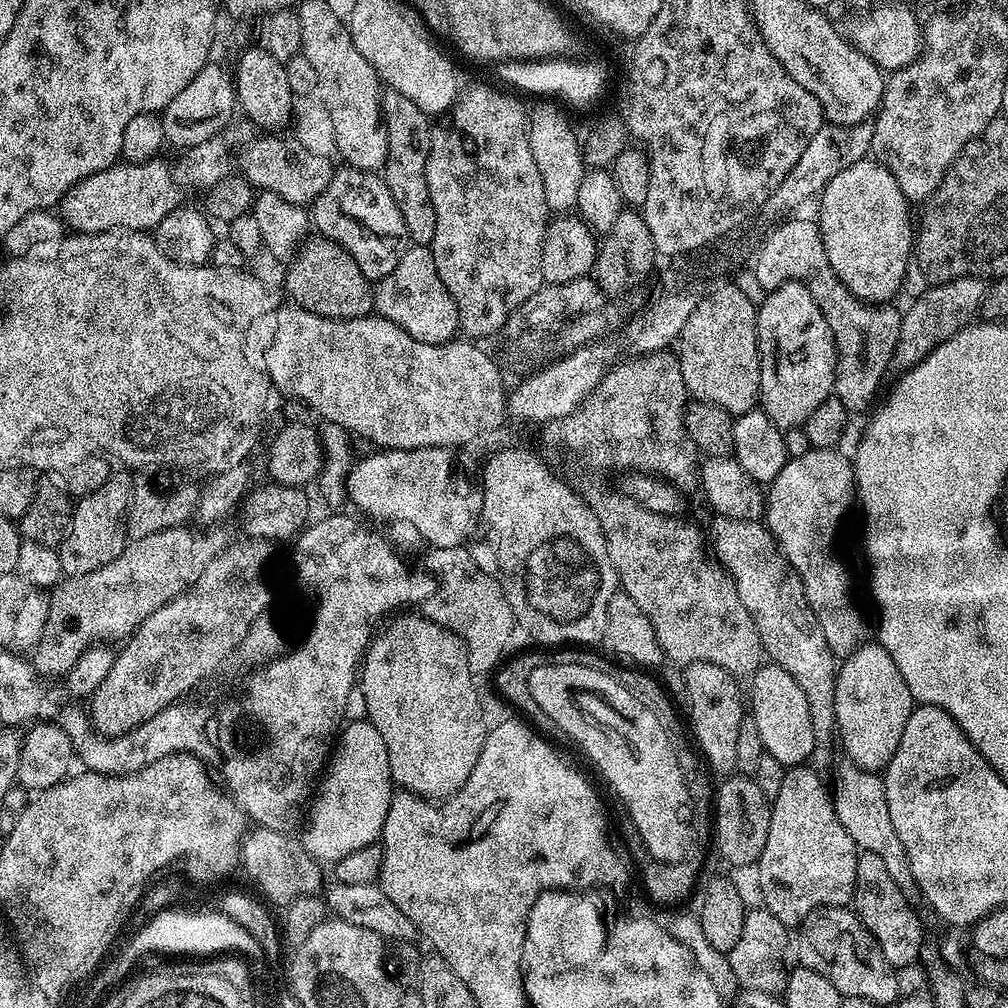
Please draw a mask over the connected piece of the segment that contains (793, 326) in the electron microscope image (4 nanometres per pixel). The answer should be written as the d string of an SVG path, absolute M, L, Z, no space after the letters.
M787 280L782 286L771 289L767 293L768 296L764 301L759 301L756 310L756 337L758 338L758 346L760 347L760 399L763 412L777 424L781 430L789 428L799 428L810 418L810 414L814 414L814 410L818 410L818 406L822 406L822 402L826 402L828 397L833 395L836 386L836 339L830 330L830 326L826 322L826 318L822 314L822 310L818 306L818 302L814 302L814 294L810 294L808 287L799 280Z

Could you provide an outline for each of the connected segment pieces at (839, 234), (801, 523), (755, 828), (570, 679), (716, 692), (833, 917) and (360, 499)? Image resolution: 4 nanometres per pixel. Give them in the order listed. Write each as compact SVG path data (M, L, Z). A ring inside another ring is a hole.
M865 158L848 166L830 178L818 197L820 216L818 223L822 242L826 246L826 258L834 266L834 274L852 293L869 304L888 304L896 291L904 284L908 272L908 260L914 256L914 216L908 213L910 201L902 194L894 174L875 158Z
M813 448L811 452L794 456L788 465L774 478L766 488L766 527L772 533L780 552L788 560L788 565L800 578L804 586L804 598L808 607L816 614L816 619L824 628L826 640L832 653L843 658L869 643L868 628L864 625L864 616L856 609L852 601L852 584L843 576L844 568L838 557L832 553L832 543L836 540L836 531L851 510L856 495L856 469L853 461L848 460L836 448Z
M732 774L714 792L714 846L724 860L732 864L755 865L766 846L766 834L770 834L769 797L762 794L758 782L748 774Z
M541 662L530 674L528 685L530 694L534 694L534 702L538 702L540 709L550 714L561 733L564 731L574 743L580 744L581 750L596 763L597 770L608 779L609 786L616 791L615 799L625 804L630 818L638 826L649 857L661 864L681 863L689 855L686 850L688 812L684 808L680 772L674 770L681 757L672 749L672 740L668 737L669 729L660 723L652 709L636 693L610 678L610 674L579 662Z
M694 662L683 669L684 692L688 695L688 716L692 719L692 732L704 751L703 759L713 773L732 774L737 771L738 762L738 734L746 719L746 704L740 701L740 688L737 677L727 672L722 666L714 662Z
M833 906L811 912L799 932L799 963L830 978L841 997L857 996L863 1000L873 1000L878 1006L895 1005L901 999L897 969L884 960L880 943L851 907Z
M380 448L351 465L347 499L368 516L405 520L433 548L459 548L473 539L480 523L483 487L468 477L451 448Z

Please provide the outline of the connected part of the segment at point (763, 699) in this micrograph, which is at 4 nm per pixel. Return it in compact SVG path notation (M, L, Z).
M775 662L761 666L751 677L750 683L752 683L750 718L758 726L758 734L762 734L765 753L778 758L778 762L786 766L800 766L811 761L816 746L816 731L802 686L798 686L792 675Z

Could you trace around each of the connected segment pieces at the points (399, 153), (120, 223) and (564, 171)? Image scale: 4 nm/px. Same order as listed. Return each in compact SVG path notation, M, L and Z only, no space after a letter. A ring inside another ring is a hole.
M385 87L383 93L382 110L388 135L388 153L384 159L382 175L402 214L402 222L406 222L406 230L411 243L416 246L428 246L434 238L436 225L434 202L426 186L428 149L431 148L434 139L434 133L428 129L430 118L422 110L418 110L418 106L410 102L406 94L390 87Z
M161 158L117 162L98 174L90 174L64 195L62 216L77 233L115 232L122 228L155 230L174 209L181 207L180 188Z
M544 102L540 109L531 113L528 121L530 150L534 150L534 162L538 162L538 172L542 174L544 202L556 214L564 214L575 209L578 186L586 171L581 137L576 137L563 107L555 108L555 103Z

